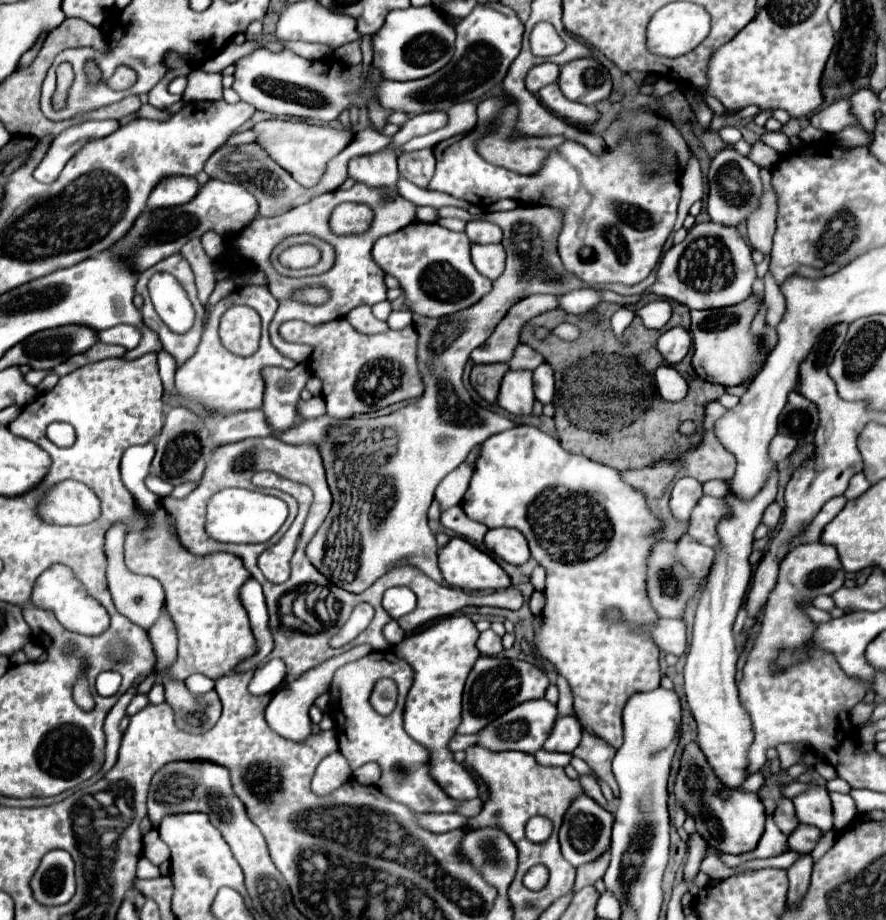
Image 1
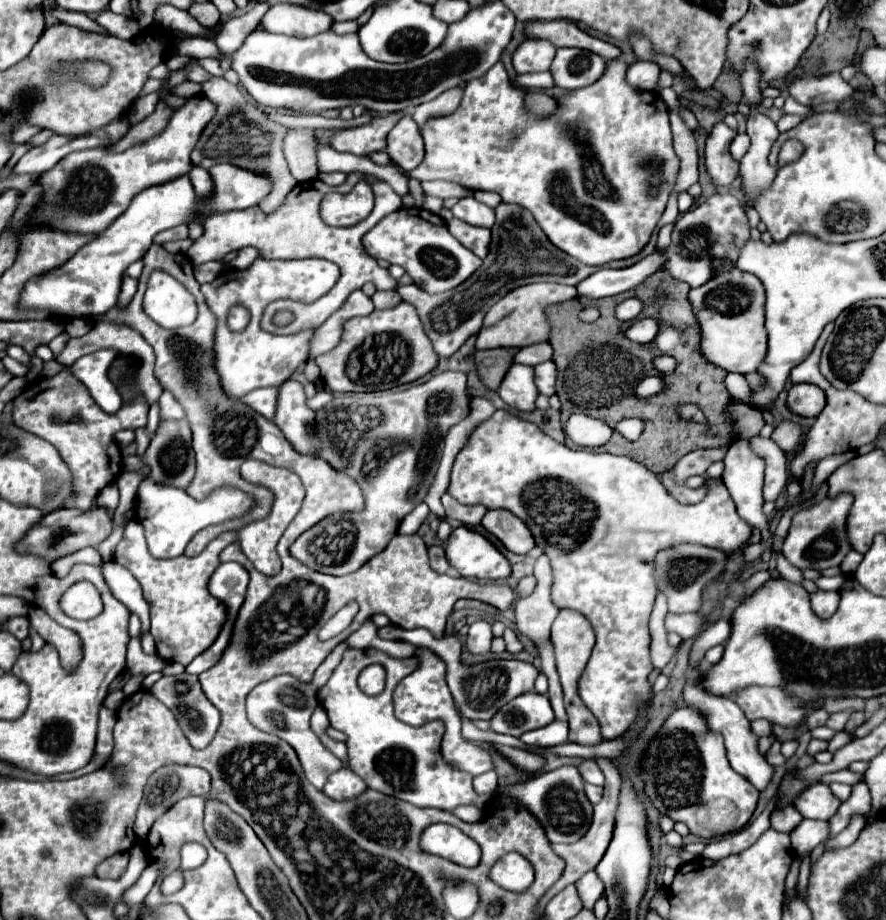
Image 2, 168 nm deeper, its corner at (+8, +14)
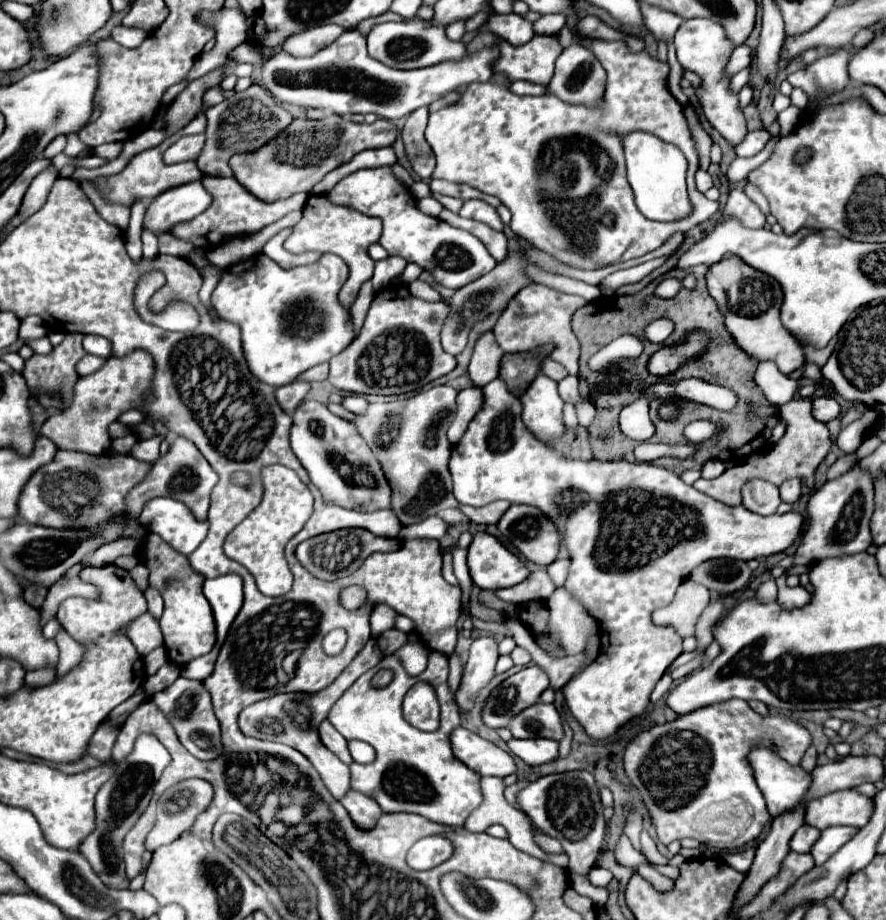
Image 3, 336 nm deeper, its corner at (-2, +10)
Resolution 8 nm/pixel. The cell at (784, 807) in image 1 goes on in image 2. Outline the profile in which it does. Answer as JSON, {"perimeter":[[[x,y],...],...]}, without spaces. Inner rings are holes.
{"perimeter":[[[788,806],[786,810],[776,810],[770,816],[772,828],[778,832],[784,832],[784,834],[790,834],[800,824],[800,820],[804,820],[804,818],[800,816],[800,812],[794,806]]]}

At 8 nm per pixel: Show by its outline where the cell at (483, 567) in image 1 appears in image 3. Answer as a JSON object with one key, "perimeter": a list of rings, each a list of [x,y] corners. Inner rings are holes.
{"perimeter":[[[478,532],[472,538],[468,546],[468,568],[474,584],[482,590],[510,588],[530,574],[518,556],[486,532]]]}

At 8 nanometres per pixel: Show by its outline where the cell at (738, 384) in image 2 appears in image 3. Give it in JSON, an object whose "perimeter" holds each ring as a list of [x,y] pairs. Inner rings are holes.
{"perimeter":[[[774,362],[758,364],[758,370],[754,374],[754,382],[762,390],[762,394],[766,396],[766,400],[770,404],[782,406],[784,402],[792,400],[796,388],[798,388],[798,382],[782,376],[782,372],[778,372],[778,376],[776,376],[774,368],[776,368]]]}

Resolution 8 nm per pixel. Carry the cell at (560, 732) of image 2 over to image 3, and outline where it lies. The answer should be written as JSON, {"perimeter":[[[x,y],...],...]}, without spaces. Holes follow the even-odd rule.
{"perimeter":[[[512,738],[508,746],[516,756],[520,756],[524,762],[532,766],[558,758],[558,742],[550,738],[530,738],[530,740]]]}

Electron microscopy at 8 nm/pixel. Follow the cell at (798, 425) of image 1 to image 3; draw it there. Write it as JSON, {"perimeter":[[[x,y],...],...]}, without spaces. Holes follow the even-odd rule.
{"perimeter":[[[816,396],[812,398],[812,414],[818,422],[830,422],[838,418],[842,412],[842,406],[832,396]]]}

